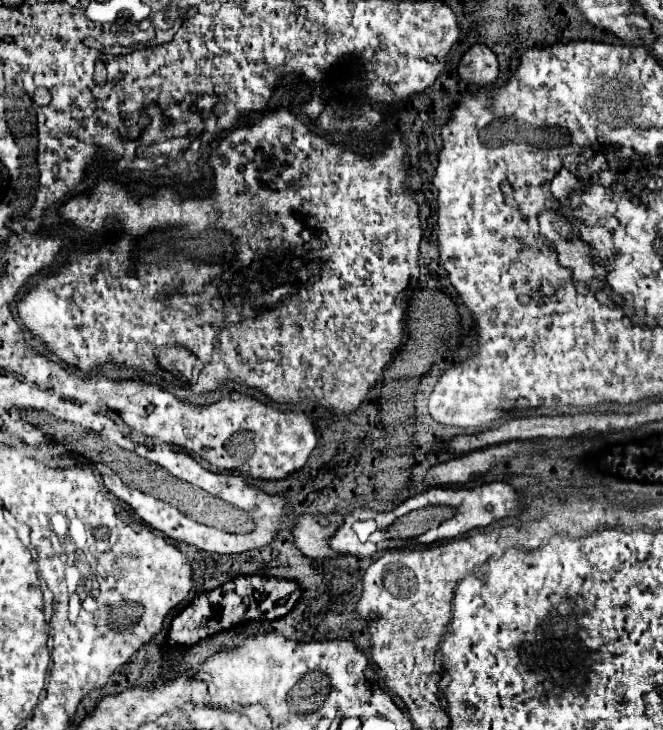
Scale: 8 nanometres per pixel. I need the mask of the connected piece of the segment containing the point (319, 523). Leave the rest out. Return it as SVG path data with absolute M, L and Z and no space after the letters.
M302 514L294 526L294 544L308 558L338 558L330 548L330 538L336 534L344 518L340 514Z

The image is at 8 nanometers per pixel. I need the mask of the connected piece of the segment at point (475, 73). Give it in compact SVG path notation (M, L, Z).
M474 44L462 56L462 60L458 64L458 74L462 80L468 80L476 86L492 84L498 78L496 54L484 44Z

